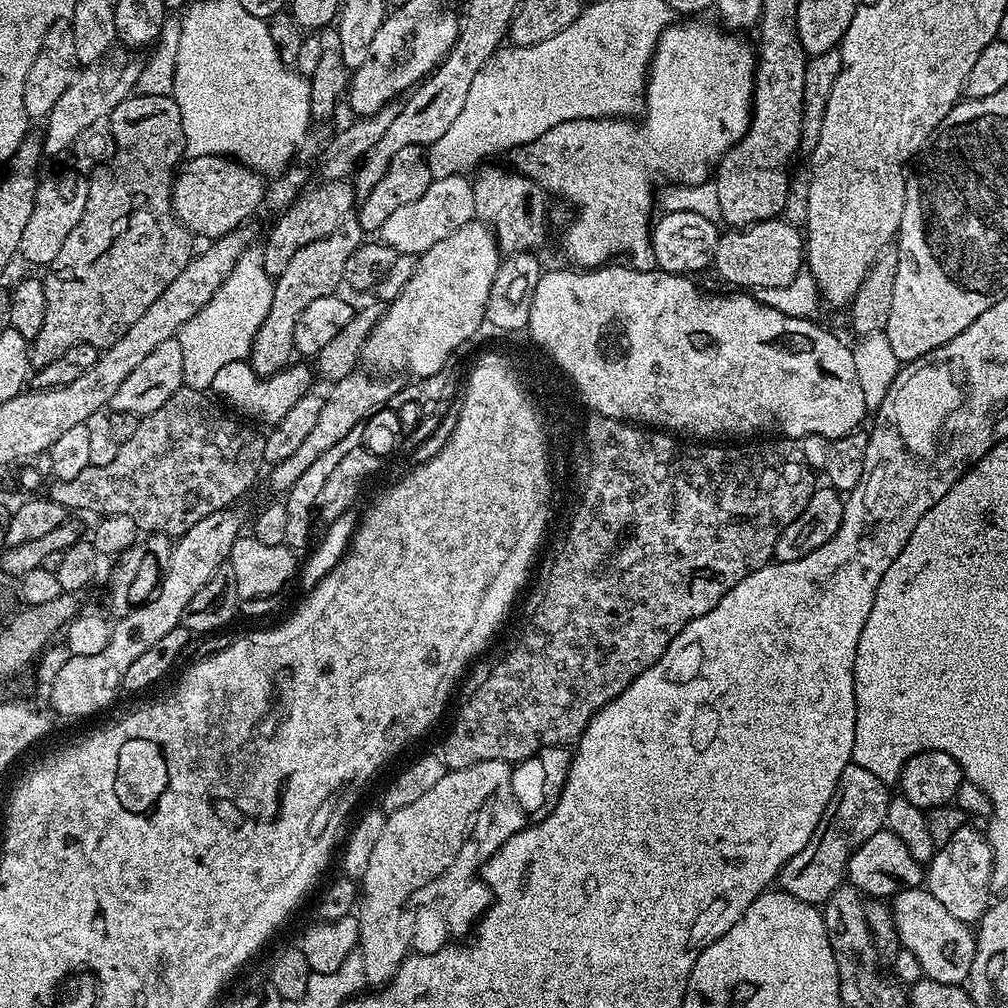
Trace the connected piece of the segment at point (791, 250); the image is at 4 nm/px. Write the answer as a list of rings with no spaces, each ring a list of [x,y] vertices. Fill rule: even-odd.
[[[783,218],[763,220],[749,228],[725,231],[716,247],[714,272],[736,290],[757,290],[789,286],[802,272],[806,240],[797,225]]]

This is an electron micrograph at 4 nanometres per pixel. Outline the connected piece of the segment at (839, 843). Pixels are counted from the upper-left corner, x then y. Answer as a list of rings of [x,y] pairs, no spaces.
[[[848,764],[838,778],[838,786],[806,846],[784,864],[778,877],[779,891],[807,904],[823,905],[836,888],[845,883],[848,863],[858,846],[887,825],[886,810],[890,799],[889,785],[874,778],[870,770]]]

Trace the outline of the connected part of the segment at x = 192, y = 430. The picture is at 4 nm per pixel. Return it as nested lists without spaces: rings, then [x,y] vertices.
[[[181,386],[177,392],[170,394],[170,402],[166,402],[166,406],[162,406],[162,410],[154,410],[154,414],[150,414],[141,419],[138,430],[131,435],[129,441],[121,443],[118,455],[113,459],[113,461],[109,462],[106,466],[94,466],[93,464],[88,464],[86,470],[82,470],[82,474],[77,474],[76,477],[70,478],[69,480],[53,479],[51,481],[52,485],[49,486],[48,492],[46,492],[47,499],[58,502],[66,510],[77,508],[80,512],[97,512],[95,515],[100,518],[113,516],[114,514],[126,514],[130,518],[134,518],[136,527],[141,533],[159,534],[169,538],[178,538],[186,530],[190,530],[190,526],[194,526],[194,522],[202,522],[202,518],[206,518],[210,514],[214,514],[223,508],[235,505],[237,503],[235,500],[255,482],[256,475],[259,474],[260,468],[263,469],[265,467],[264,436],[261,435],[261,433],[256,433],[252,428],[247,428],[247,426],[252,426],[241,422],[235,415],[232,415],[232,417],[227,416],[227,414],[232,415],[225,411],[225,409],[221,407],[221,405],[217,403],[217,401],[213,399],[207,391],[199,388]]]

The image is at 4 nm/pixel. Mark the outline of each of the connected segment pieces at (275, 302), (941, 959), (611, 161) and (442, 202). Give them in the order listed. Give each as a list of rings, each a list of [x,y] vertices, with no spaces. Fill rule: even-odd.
[[[349,214],[344,217],[326,238],[318,238],[318,242],[310,242],[310,246],[302,246],[294,258],[286,265],[286,270],[275,277],[272,289],[274,298],[270,302],[270,314],[262,322],[258,334],[252,340],[250,363],[252,369],[260,376],[272,376],[276,372],[289,367],[297,355],[294,346],[294,322],[298,322],[302,310],[314,302],[314,298],[331,296],[337,291],[336,287],[344,284],[346,262],[360,244],[365,243],[366,234],[362,230],[359,219]]]
[[[921,886],[918,888],[904,888],[902,891],[896,893],[895,896],[891,897],[890,919],[894,929],[894,936],[897,936],[897,938],[900,939],[900,942],[898,942],[899,947],[905,948],[914,954],[914,957],[918,960],[918,964],[921,967],[923,975],[927,977],[927,979],[938,982],[939,984],[958,985],[963,985],[965,981],[967,981],[968,975],[970,974],[970,966],[974,966],[974,954],[976,953],[976,933],[971,927],[969,927],[969,925],[958,922],[958,918],[954,918],[954,914],[949,914],[949,912],[946,911],[946,906],[942,906],[942,902],[938,902],[938,898],[934,898],[934,894],[930,894],[927,887]]]
[[[684,18],[679,22],[669,24],[668,29],[662,33],[659,42],[656,44],[656,52],[652,56],[652,63],[648,66],[646,111],[639,122],[633,122],[628,118],[567,120],[550,130],[546,130],[546,134],[542,134],[536,140],[540,144],[552,144],[552,148],[556,148],[556,152],[560,152],[560,156],[564,156],[564,168],[560,168],[560,172],[556,172],[556,176],[548,176],[548,168],[544,168],[544,172],[540,172],[540,168],[536,168],[536,164],[532,164],[532,148],[528,145],[528,177],[533,180],[534,177],[540,176],[540,187],[544,189],[545,193],[551,194],[553,197],[555,197],[554,195],[564,195],[576,207],[576,212],[580,215],[564,232],[564,252],[573,260],[571,263],[579,266],[581,269],[591,270],[607,265],[617,258],[624,258],[620,256],[624,256],[628,252],[629,258],[632,259],[629,260],[631,267],[643,272],[653,271],[654,257],[652,254],[652,234],[650,231],[650,221],[653,219],[652,184],[656,184],[660,179],[664,179],[681,180],[679,183],[684,186],[703,185],[703,180],[708,175],[708,179],[713,175],[714,169],[720,163],[722,157],[743,138],[748,129],[748,123],[752,121],[752,88],[756,84],[756,52],[753,45],[751,48],[746,41],[739,40],[738,37],[731,36],[730,33],[723,32],[722,29],[715,28],[712,24],[707,24],[704,18]]]
[[[467,175],[433,180],[426,194],[418,198],[418,202],[401,206],[395,214],[390,214],[390,218],[386,218],[386,222],[382,222],[378,240],[379,243],[393,248],[398,254],[401,252],[419,254],[430,250],[434,242],[450,238],[450,234],[458,230],[458,226],[466,226],[474,217],[474,190],[472,180]]]

